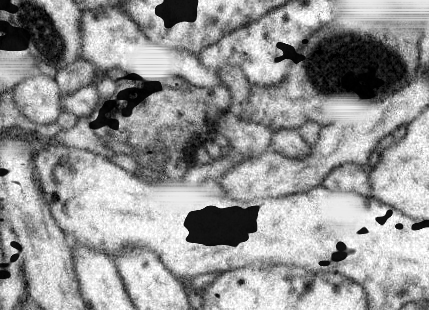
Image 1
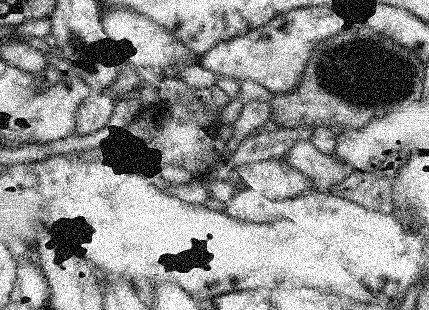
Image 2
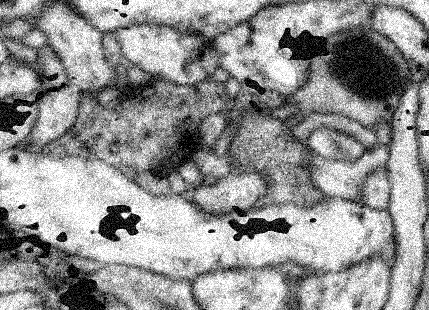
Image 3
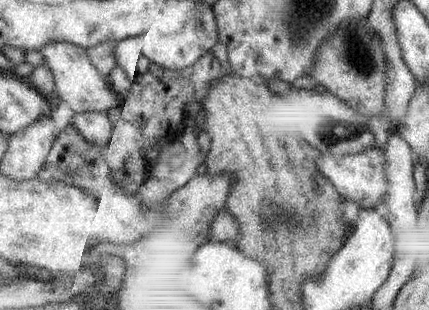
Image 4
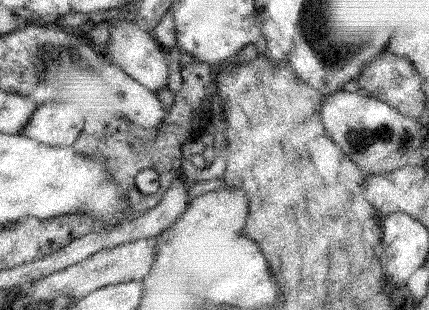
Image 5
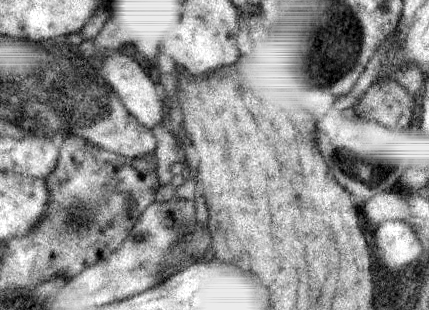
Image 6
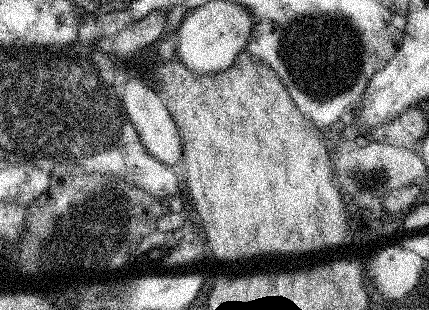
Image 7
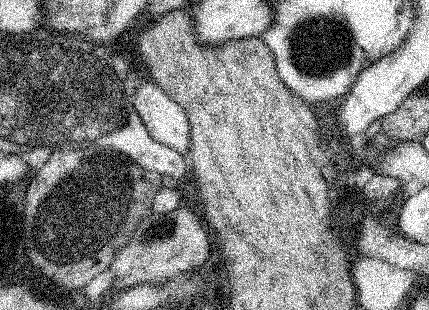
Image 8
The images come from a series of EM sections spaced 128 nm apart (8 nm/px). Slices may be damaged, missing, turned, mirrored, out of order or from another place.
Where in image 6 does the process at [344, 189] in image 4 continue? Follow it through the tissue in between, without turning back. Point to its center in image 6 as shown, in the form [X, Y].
[391, 205]

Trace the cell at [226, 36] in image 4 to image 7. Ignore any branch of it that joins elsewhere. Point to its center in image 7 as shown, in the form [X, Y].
[322, 40]

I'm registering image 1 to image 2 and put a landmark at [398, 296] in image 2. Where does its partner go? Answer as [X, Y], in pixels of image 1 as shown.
[403, 287]

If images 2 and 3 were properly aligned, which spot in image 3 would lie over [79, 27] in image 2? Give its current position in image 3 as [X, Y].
[49, 18]

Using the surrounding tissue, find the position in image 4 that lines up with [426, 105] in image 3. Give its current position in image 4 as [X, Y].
[416, 85]

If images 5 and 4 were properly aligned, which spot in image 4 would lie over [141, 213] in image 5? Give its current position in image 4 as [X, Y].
[115, 218]

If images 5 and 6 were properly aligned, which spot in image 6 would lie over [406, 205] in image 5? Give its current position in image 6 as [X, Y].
[388, 219]

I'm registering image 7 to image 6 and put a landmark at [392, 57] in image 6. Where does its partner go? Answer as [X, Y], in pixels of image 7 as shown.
[394, 75]

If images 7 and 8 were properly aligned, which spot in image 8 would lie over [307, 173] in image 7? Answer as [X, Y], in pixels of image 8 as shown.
[306, 157]

